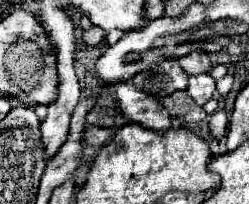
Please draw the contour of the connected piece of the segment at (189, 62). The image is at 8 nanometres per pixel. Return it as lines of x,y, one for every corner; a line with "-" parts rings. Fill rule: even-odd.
198,50
190,52
184,58
186,58
186,62
182,66
184,66
184,72
188,72
190,76
207,73
212,66
209,55

